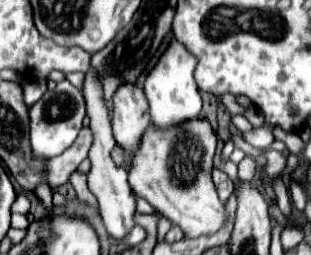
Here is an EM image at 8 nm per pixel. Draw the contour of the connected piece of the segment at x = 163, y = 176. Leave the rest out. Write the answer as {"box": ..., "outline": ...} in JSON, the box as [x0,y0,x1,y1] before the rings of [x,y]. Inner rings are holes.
{"box":[129,118,227,238],"outline":[[[195,118],[177,126],[147,126],[139,148],[131,154],[129,186],[139,198],[145,198],[161,216],[177,224],[185,238],[211,236],[227,222],[225,202],[219,200],[211,180],[217,136],[209,120]]]}

